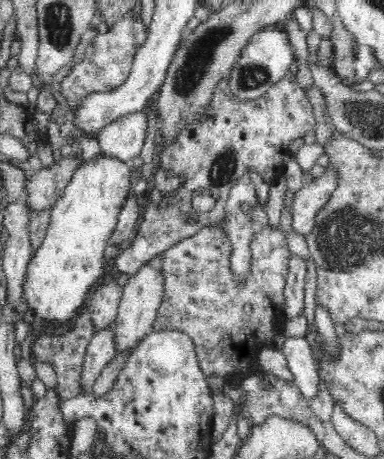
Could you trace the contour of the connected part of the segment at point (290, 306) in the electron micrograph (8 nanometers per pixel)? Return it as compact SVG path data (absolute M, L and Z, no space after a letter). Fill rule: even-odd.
M291 257L285 290L283 290L283 310L281 310L285 322L303 314L305 274L307 274L305 260L301 257Z

